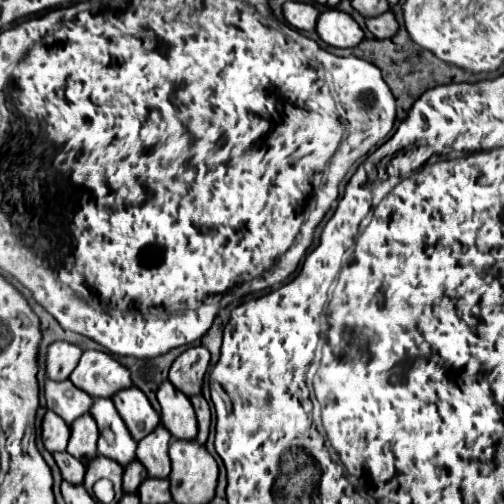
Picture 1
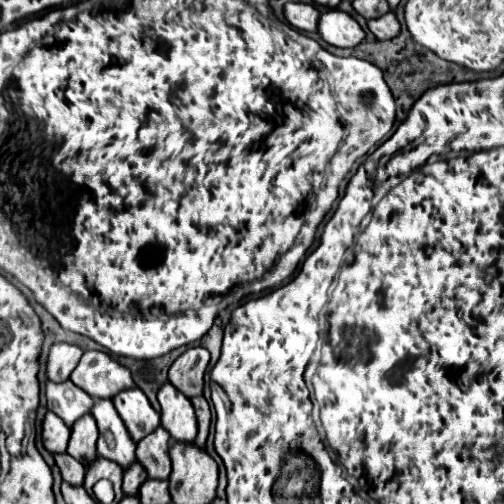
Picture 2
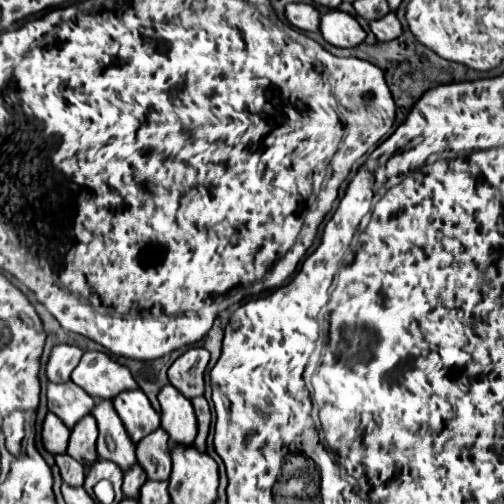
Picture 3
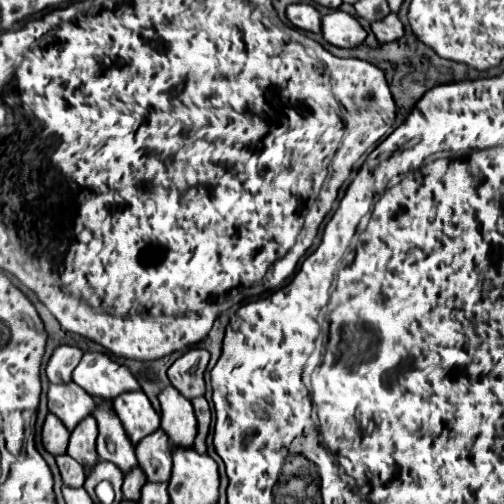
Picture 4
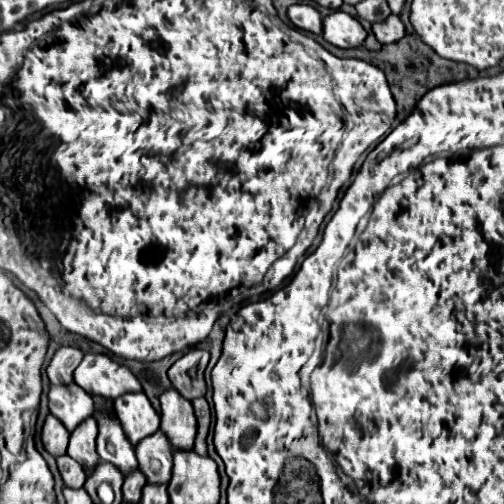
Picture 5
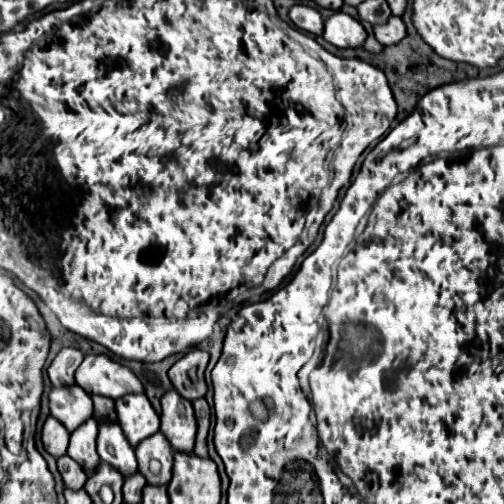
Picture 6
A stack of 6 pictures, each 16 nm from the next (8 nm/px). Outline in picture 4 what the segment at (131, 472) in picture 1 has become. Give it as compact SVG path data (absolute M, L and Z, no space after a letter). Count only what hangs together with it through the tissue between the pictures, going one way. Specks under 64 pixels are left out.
M136 466L128 474L124 474L124 486L122 486L124 498L126 500L138 500L140 498L140 488L144 486L144 482L146 482L146 476L144 476L140 466Z

